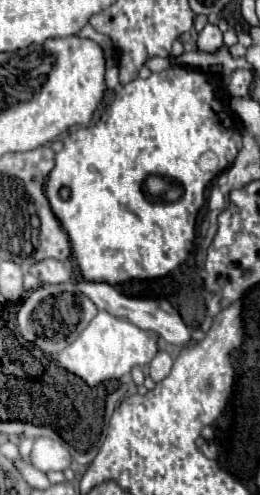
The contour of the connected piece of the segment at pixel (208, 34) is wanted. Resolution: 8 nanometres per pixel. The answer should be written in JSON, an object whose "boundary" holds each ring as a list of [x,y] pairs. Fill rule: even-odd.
{"boundary":[[[206,24],[202,32],[198,34],[198,50],[200,52],[212,52],[212,46],[222,46],[222,32],[214,24]]]}

